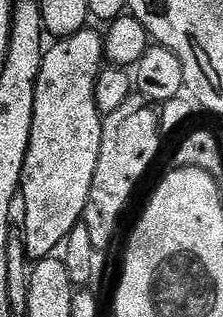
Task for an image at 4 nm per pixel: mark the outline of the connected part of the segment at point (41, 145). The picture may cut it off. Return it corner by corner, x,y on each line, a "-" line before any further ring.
89,26
83,28
78,34
74,34
73,36
62,36
59,37
55,41
56,44
47,49
45,51
44,57
42,58
42,70
38,70
38,82
36,83
36,89
34,90
34,126
30,130
30,150
26,150
26,166
22,166
22,182
20,183
20,194
19,199
22,201
22,208
24,204
24,224
22,223
22,231
24,234
24,245
26,246
26,250
28,251
29,261
35,262
37,260
45,260
47,256
53,255
63,245
64,241
68,239
68,235
70,234
70,230
74,230
74,226
76,224
81,223
84,219
84,211
86,210
86,202
90,198
90,186
94,182
94,170
98,170
98,154
102,150
102,126
104,125
103,119
101,117
100,111
98,110
98,106
96,105
96,83
98,82
98,78
100,77
100,73
102,69
105,67
106,61
104,59
104,37
98,31
97,33
94,30
95,27

